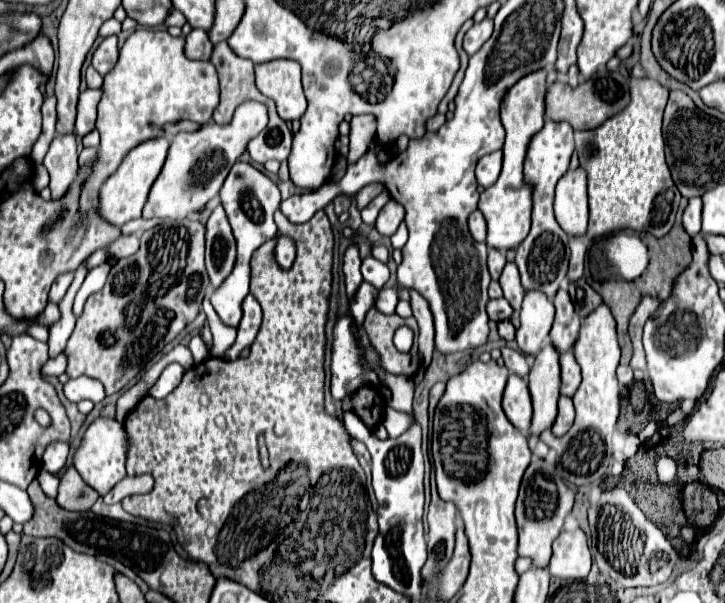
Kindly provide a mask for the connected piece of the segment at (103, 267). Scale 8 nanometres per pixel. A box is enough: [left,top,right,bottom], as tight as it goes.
[74,262,112,318]

